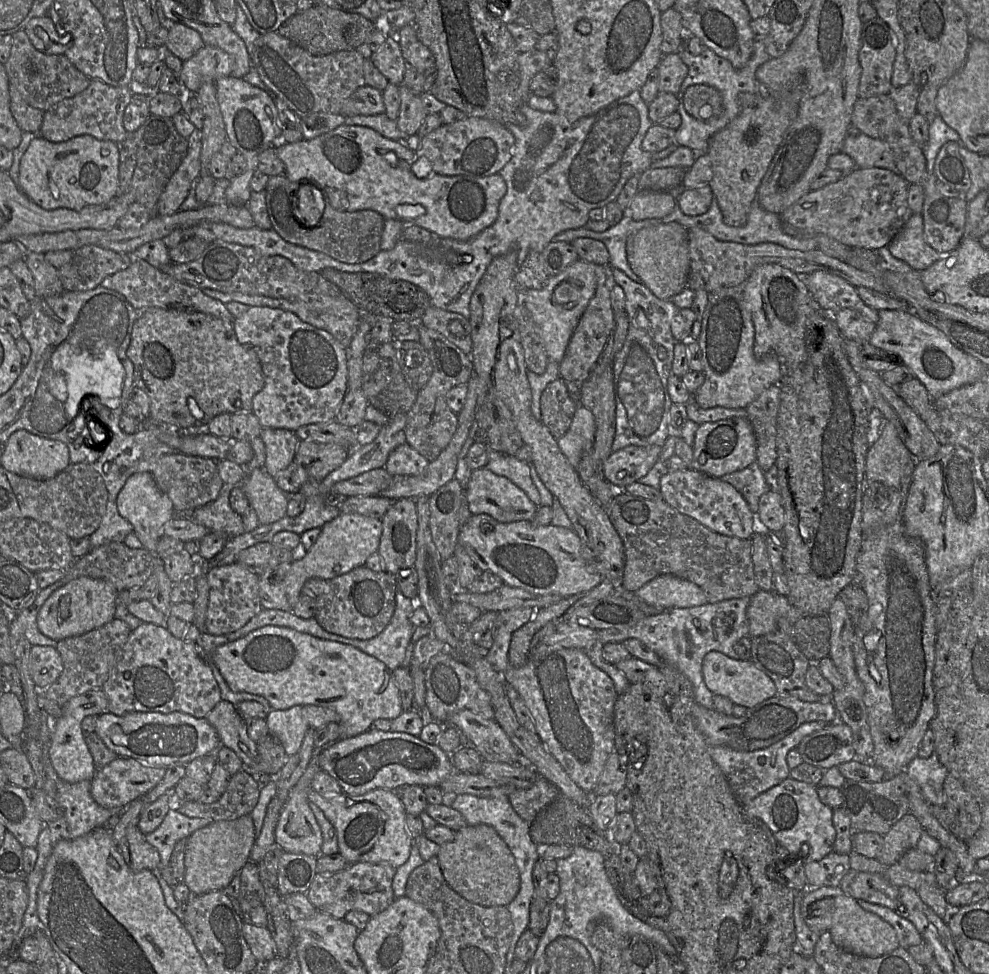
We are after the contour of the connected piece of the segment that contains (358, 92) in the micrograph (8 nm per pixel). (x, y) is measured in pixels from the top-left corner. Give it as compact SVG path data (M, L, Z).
M367 84L356 89L343 104L340 114L347 116L384 114L382 92Z

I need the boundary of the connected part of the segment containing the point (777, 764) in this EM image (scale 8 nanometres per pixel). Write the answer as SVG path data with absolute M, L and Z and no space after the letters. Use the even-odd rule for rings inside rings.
M820 721L803 723L791 734L765 749L744 752L734 750L727 746L715 746L710 747L709 753L713 761L719 766L727 778L735 798L744 807L761 793L789 778L791 769L787 764L788 753L796 749L806 736L820 729L824 729L829 725L828 723Z

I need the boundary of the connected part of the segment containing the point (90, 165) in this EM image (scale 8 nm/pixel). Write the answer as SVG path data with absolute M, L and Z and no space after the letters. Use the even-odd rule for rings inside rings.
M80 135L67 141L54 143L42 136L31 140L20 160L18 186L38 206L46 210L67 208L79 210L88 205L103 204L115 197L119 190L120 152L118 143Z

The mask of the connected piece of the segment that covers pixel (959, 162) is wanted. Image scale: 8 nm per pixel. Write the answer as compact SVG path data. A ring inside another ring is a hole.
M949 141L943 144L935 159L932 173L937 181L965 193L971 185L971 179L958 148L958 142Z

